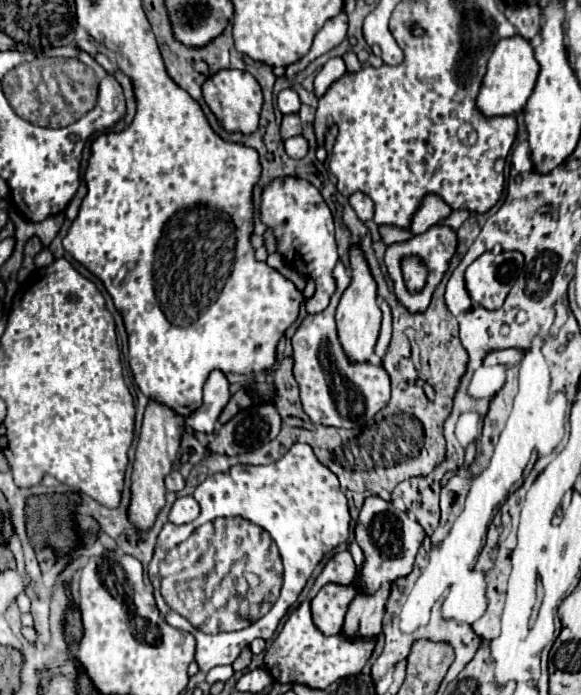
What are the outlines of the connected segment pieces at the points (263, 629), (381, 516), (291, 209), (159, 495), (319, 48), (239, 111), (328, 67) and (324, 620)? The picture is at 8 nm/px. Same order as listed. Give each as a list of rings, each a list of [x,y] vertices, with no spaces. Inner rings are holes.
[[[294,444],[278,462],[268,464],[268,466],[238,464],[238,466],[232,466],[228,472],[214,474],[214,476],[206,478],[202,484],[198,484],[193,496],[200,504],[200,510],[202,510],[200,516],[190,524],[176,526],[172,522],[166,522],[162,526],[158,540],[156,540],[154,558],[148,564],[148,576],[154,586],[154,598],[156,598],[160,614],[166,618],[166,622],[172,628],[188,630],[194,634],[194,638],[198,642],[196,644],[196,664],[200,666],[202,672],[208,672],[214,666],[232,664],[254,638],[270,640],[274,636],[280,620],[284,618],[288,608],[298,600],[302,588],[306,586],[306,582],[312,576],[318,562],[328,552],[332,552],[336,546],[340,546],[348,540],[350,514],[348,514],[348,500],[346,500],[344,492],[340,490],[336,476],[316,460],[316,456],[308,444]],[[228,516],[240,516],[240,518],[264,528],[272,536],[272,540],[276,542],[276,546],[280,550],[280,558],[284,564],[284,584],[282,584],[280,598],[274,602],[270,612],[266,616],[262,616],[260,620],[256,620],[250,626],[236,630],[236,632],[204,634],[198,628],[194,628],[178,612],[170,610],[166,614],[166,602],[160,596],[158,564],[170,548],[184,542],[192,534],[192,530],[196,530],[200,524],[212,522],[216,518],[228,518]]]
[[[368,496],[364,500],[354,532],[366,556],[364,572],[360,574],[360,580],[364,580],[364,588],[368,588],[368,592],[376,592],[380,584],[394,582],[396,578],[406,576],[412,570],[418,548],[424,540],[422,526],[416,520],[412,520],[406,512],[394,508],[392,502],[382,500],[380,496]]]
[[[278,178],[264,188],[260,212],[262,222],[274,230],[278,240],[278,252],[284,256],[286,264],[300,274],[316,280],[316,294],[314,298],[306,300],[308,314],[322,312],[336,292],[336,280],[332,278],[332,270],[338,262],[338,252],[334,240],[334,220],[320,192],[316,192],[316,188],[312,188],[312,184],[308,184],[306,180]]]
[[[148,400],[142,428],[140,428],[138,446],[136,446],[136,460],[134,460],[134,472],[132,472],[132,502],[128,508],[130,522],[140,530],[148,530],[154,524],[160,508],[166,502],[164,500],[164,494],[166,494],[164,476],[172,470],[172,462],[176,460],[184,430],[186,430],[186,424],[182,416],[178,416],[166,404]]]
[[[340,12],[338,16],[334,16],[332,20],[328,20],[322,30],[316,34],[316,40],[308,52],[308,56],[304,56],[302,60],[298,60],[296,64],[290,64],[286,70],[286,78],[294,76],[296,72],[304,70],[308,66],[308,62],[312,62],[314,58],[326,54],[328,50],[332,50],[334,46],[338,46],[344,38],[346,38],[346,30],[348,30],[348,18],[344,12]]]
[[[240,70],[218,72],[212,80],[208,80],[208,84],[204,84],[204,98],[226,130],[240,130],[244,134],[250,134],[258,128],[260,110],[262,110],[262,92],[256,80],[252,80],[248,72]]]
[[[330,58],[324,68],[316,74],[314,78],[314,94],[320,98],[332,82],[336,82],[340,76],[346,74],[346,68],[344,68],[344,60],[342,58]]]
[[[328,584],[316,594],[312,600],[312,616],[324,634],[330,636],[332,632],[342,630],[344,614],[352,602],[352,592],[356,592],[354,584],[348,588],[336,588],[336,584]]]

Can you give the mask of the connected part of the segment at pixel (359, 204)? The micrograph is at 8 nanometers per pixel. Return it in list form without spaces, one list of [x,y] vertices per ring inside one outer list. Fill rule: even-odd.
[[[354,192],[354,194],[348,198],[348,202],[350,202],[350,206],[354,208],[354,212],[358,214],[358,218],[360,218],[362,222],[372,220],[372,200],[368,200],[366,194]]]

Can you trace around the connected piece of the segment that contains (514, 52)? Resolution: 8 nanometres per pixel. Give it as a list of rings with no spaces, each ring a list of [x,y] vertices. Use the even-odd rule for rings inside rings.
[[[512,36],[512,38],[500,40],[496,44],[496,48],[488,60],[488,72],[482,80],[480,92],[476,96],[476,106],[486,118],[512,116],[512,114],[518,114],[526,106],[526,102],[534,90],[538,70],[540,70],[532,52],[534,50],[532,50],[530,42],[522,36]]]

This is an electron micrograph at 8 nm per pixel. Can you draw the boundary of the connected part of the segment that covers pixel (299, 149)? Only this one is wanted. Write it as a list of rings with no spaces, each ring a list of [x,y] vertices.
[[[294,136],[294,138],[288,138],[288,140],[284,142],[284,148],[286,148],[286,154],[288,154],[290,158],[300,160],[300,158],[304,158],[306,152],[308,152],[308,142],[306,142],[304,136]]]

